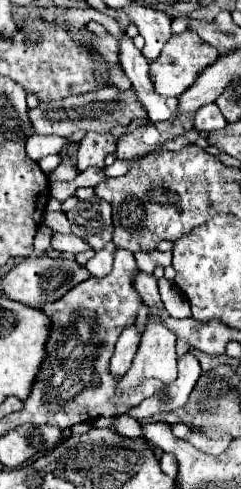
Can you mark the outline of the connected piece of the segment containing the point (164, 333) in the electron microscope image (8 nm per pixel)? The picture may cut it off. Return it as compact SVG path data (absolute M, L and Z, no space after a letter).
M149 317L147 329L141 337L139 351L133 359L131 369L123 379L119 379L117 389L129 391L139 387L145 379L159 379L171 383L177 377L177 355L175 355L175 335L159 321Z

